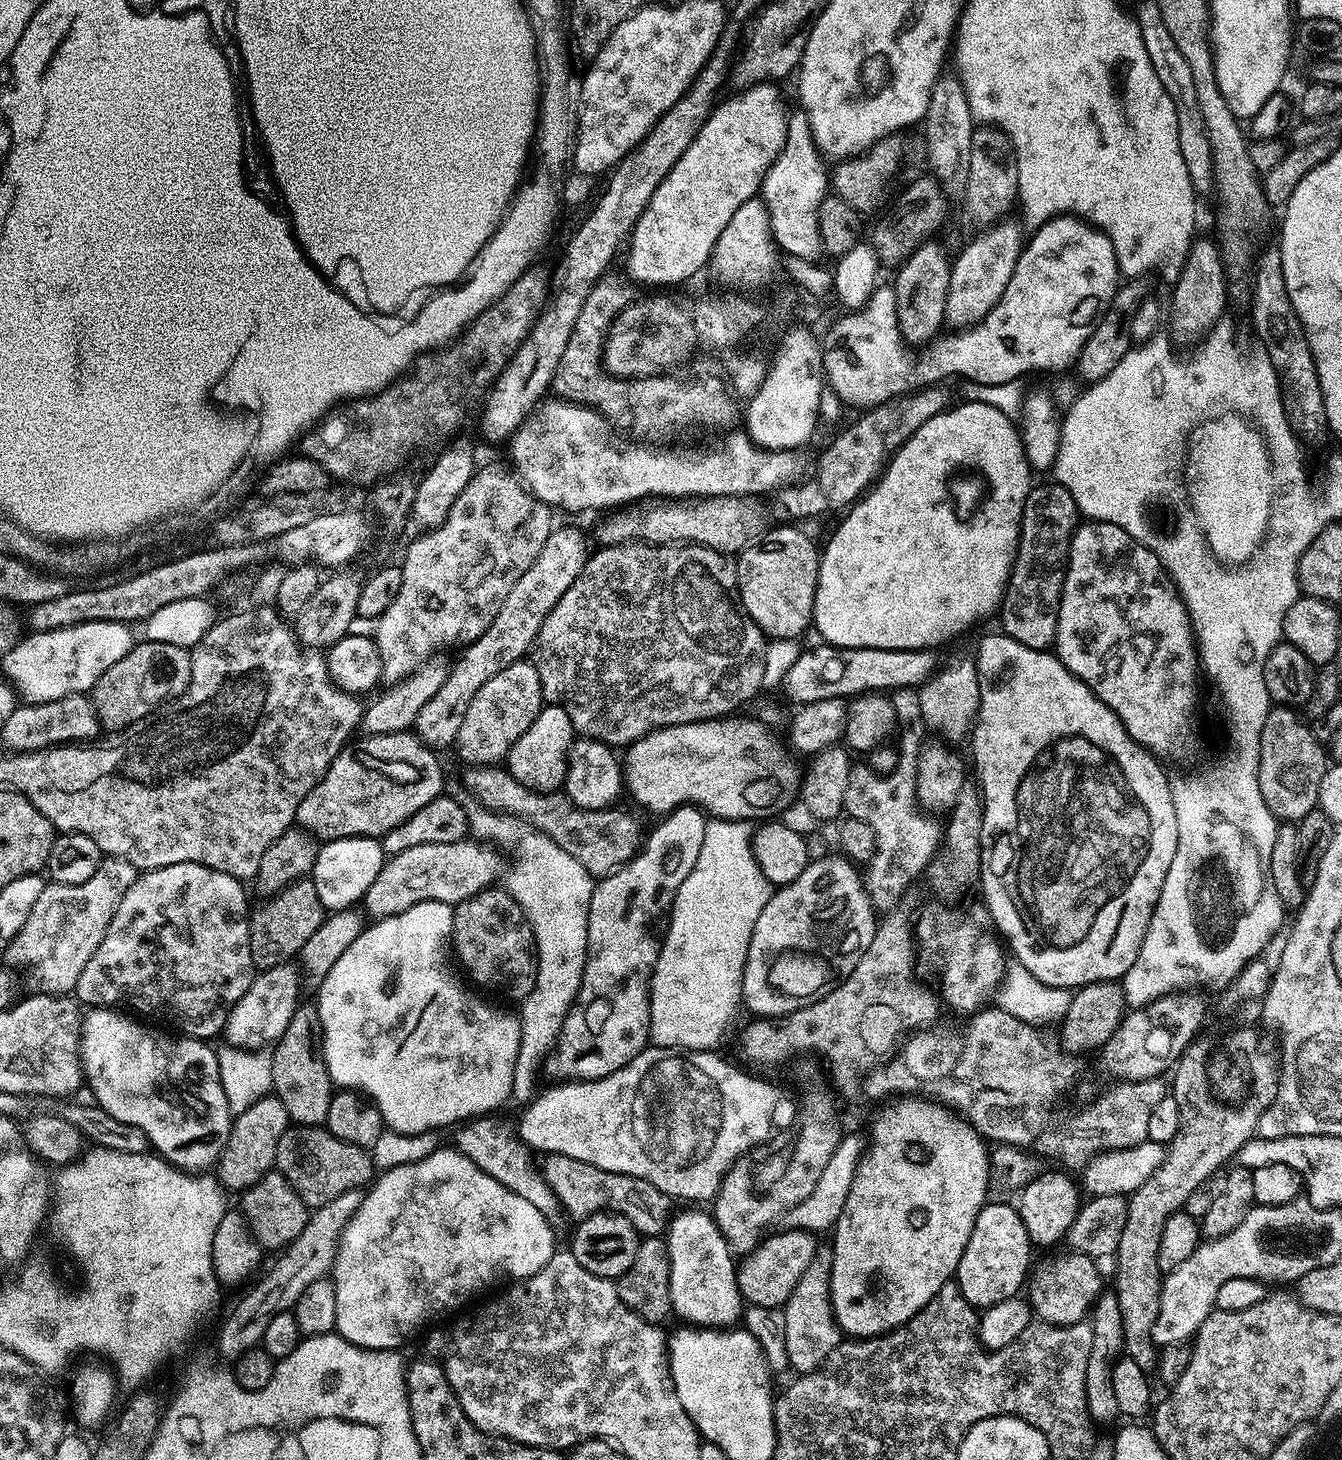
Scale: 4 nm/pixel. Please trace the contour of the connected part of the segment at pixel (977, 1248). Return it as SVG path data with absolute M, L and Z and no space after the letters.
M985 1203L981 1208L974 1222L974 1230L970 1234L970 1242L966 1242L966 1250L962 1250L962 1262L958 1262L954 1277L954 1282L960 1288L960 1293L966 1298L966 1302L970 1302L977 1310L989 1308L1006 1298L1017 1295L1025 1287L1030 1276L1030 1265L1033 1263L1034 1245L1028 1237L1026 1226L1022 1226L1019 1211L1013 1205L1011 1208L1008 1204L992 1203Z

